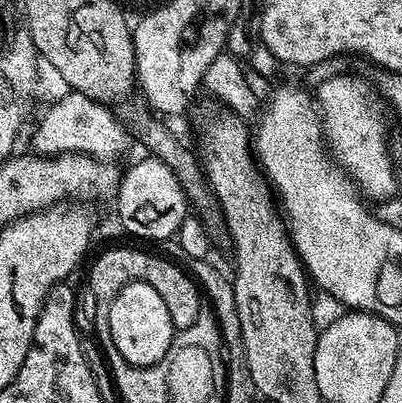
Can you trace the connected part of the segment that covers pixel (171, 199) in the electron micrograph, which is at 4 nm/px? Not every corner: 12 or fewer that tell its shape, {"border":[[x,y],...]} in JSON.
{"border":[[146,155],[122,174],[118,217],[166,241],[188,216],[178,176]]}

